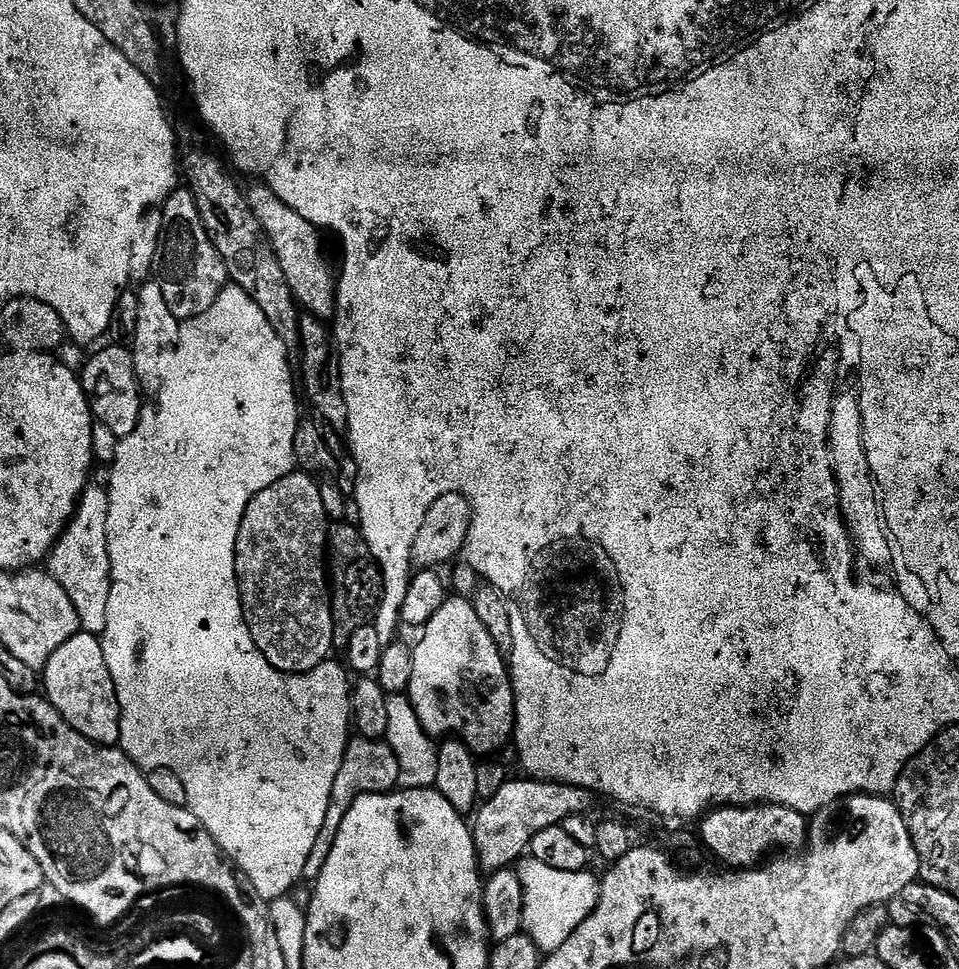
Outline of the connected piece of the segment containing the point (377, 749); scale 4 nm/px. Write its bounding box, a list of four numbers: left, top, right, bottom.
[305,738,398,882]

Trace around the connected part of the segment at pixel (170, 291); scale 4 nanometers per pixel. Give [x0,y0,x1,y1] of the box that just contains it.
[154,187,230,322]

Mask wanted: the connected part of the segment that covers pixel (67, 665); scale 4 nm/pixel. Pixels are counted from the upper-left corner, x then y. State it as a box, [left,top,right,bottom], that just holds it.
[42,630,120,747]

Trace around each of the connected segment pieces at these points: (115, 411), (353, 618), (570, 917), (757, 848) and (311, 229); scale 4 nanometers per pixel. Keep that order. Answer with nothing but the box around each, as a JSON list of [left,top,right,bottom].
[[79,346,142,438],[327,522,382,644],[519,866,600,953],[698,804,810,870],[246,182,338,322]]

